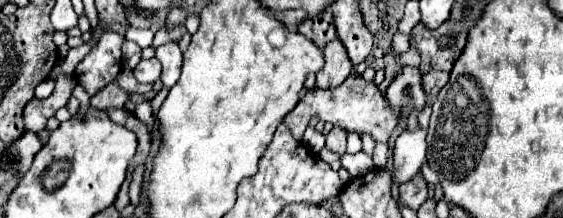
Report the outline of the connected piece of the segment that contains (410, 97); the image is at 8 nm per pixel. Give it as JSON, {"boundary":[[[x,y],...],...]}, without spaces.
{"boundary":[[[405,66],[405,70],[399,72],[385,90],[385,98],[397,114],[409,116],[411,110],[421,112],[427,106],[427,94],[421,84],[419,68]]]}

